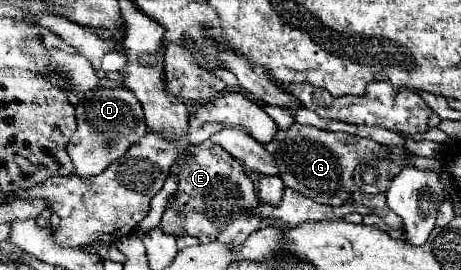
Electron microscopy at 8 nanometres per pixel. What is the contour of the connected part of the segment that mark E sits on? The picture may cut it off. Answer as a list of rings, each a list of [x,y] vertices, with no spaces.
[[[213,140],[199,146],[189,144],[173,162],[171,176],[177,178],[179,186],[175,200],[167,202],[159,224],[165,234],[195,236],[199,242],[223,242],[235,248],[247,240],[247,234],[261,228],[261,220],[255,220],[251,214],[251,210],[259,206],[259,198],[255,196],[249,170]]]

